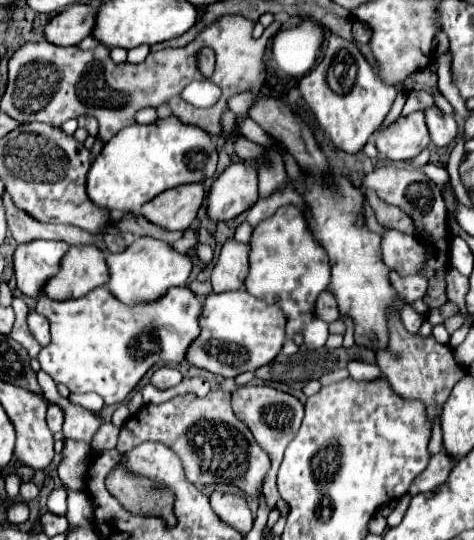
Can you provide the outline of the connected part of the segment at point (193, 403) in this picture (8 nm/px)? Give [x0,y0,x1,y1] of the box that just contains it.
[116,390,270,498]

